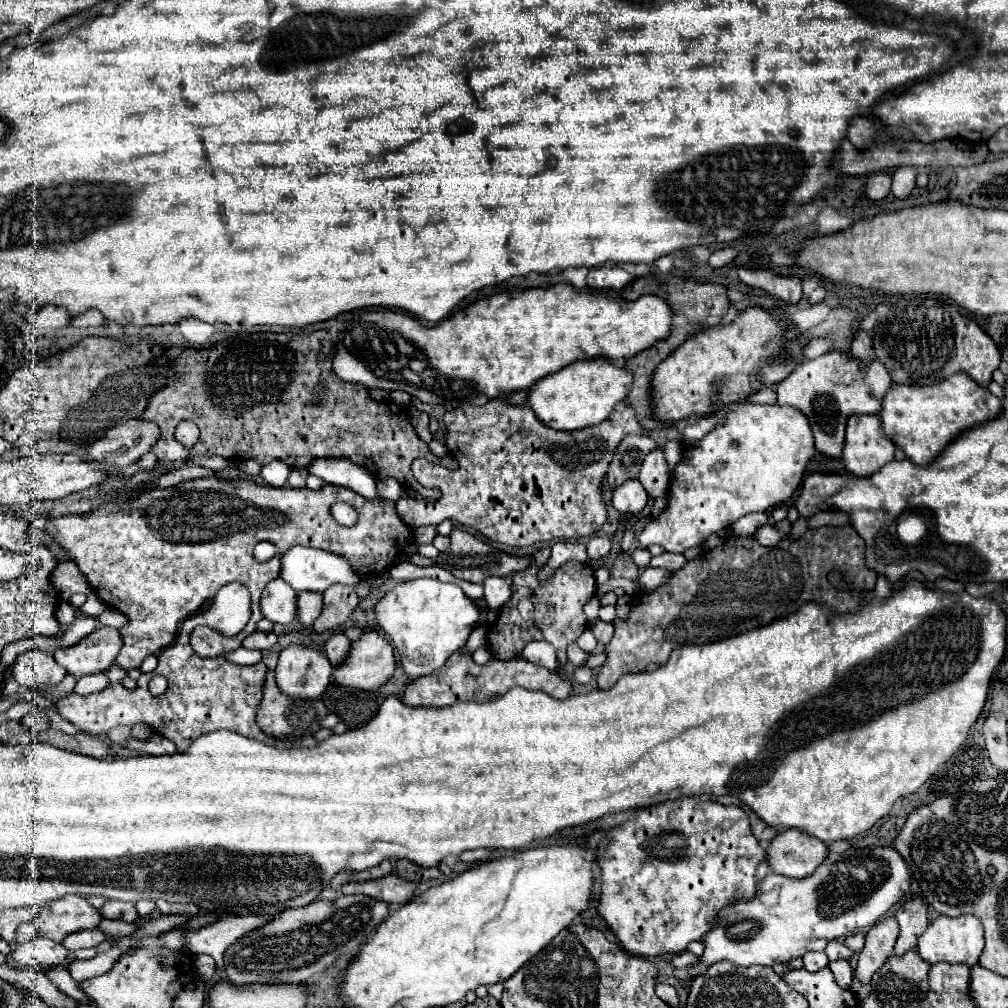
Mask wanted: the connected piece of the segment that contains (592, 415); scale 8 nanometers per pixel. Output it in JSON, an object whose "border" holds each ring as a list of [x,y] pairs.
{"border":[[[583,360],[569,364],[551,376],[545,376],[529,390],[529,406],[537,418],[557,430],[581,430],[603,422],[613,408],[623,402],[633,386],[633,372],[615,366],[609,360]]]}

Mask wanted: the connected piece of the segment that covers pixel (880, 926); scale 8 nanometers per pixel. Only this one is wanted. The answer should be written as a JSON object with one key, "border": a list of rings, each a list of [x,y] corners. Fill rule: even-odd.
{"border":[[[887,916],[883,920],[879,920],[873,928],[869,928],[865,946],[859,952],[859,960],[857,960],[857,968],[855,968],[855,978],[861,984],[867,984],[871,980],[871,976],[893,954],[897,936],[899,936],[899,924],[897,924],[895,916]]]}

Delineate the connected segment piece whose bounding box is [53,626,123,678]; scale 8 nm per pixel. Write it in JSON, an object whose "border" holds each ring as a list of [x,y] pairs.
{"border":[[[99,626],[95,632],[85,636],[79,644],[69,648],[55,650],[55,660],[61,664],[67,674],[81,678],[87,674],[105,672],[117,658],[121,650],[121,634],[115,628]]]}

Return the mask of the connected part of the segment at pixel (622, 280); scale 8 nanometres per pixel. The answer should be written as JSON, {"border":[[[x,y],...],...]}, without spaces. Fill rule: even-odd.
{"border":[[[597,266],[597,268],[589,268],[587,284],[591,288],[621,290],[627,282],[631,282],[631,274],[627,274],[619,266]]]}

